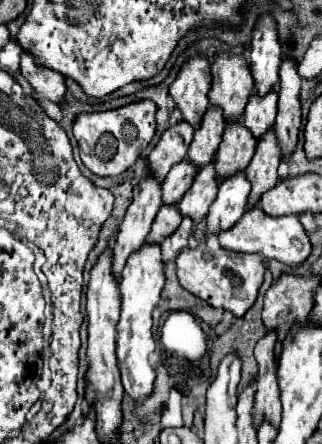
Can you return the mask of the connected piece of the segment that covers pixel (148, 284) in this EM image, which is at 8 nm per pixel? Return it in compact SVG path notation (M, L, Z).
M142 245L140 251L130 255L120 279L120 297L122 311L118 321L118 337L116 337L116 357L122 373L122 385L126 395L140 403L152 395L156 371L150 365L150 353L156 349L152 339L152 309L160 301L160 293L164 289L164 273L160 261L160 245Z

